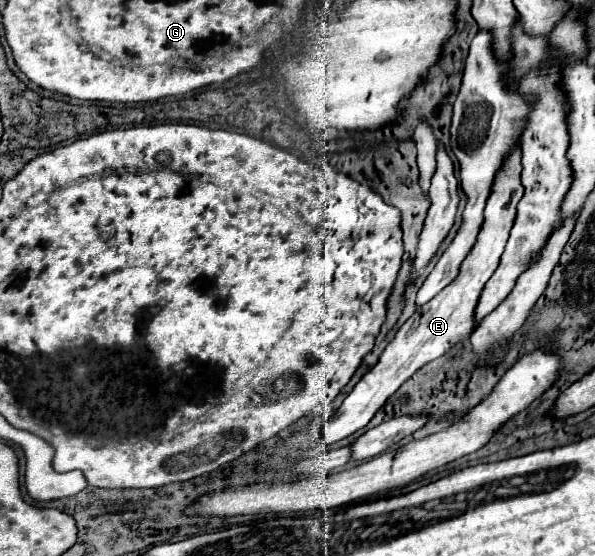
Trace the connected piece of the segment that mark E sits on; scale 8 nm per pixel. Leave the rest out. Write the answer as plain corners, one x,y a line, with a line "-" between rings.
515,148
515,152
511,154
511,160
507,160
507,168
503,168
503,176
495,180
495,192
491,192
491,200
487,200
485,222
479,232
479,244
475,244
475,252
467,256
467,262
463,262
459,276
447,288
443,288
443,292
439,292
427,304
419,306
417,312
399,328
397,336
389,342
379,362
359,380
359,384
343,400
341,408
333,414
329,424
323,428
323,434
321,434
323,444
335,444
355,434
357,430
365,428
369,420
375,416
375,412
385,404
385,400
407,378
411,378
413,372
417,372
421,366
429,364
431,360
447,354
455,344
469,340
471,330
475,328
475,306
479,302
485,282
491,278
491,274
499,266
499,258
503,254
511,224
515,220
517,200
523,196
519,172
521,172
521,156
519,156
519,148

